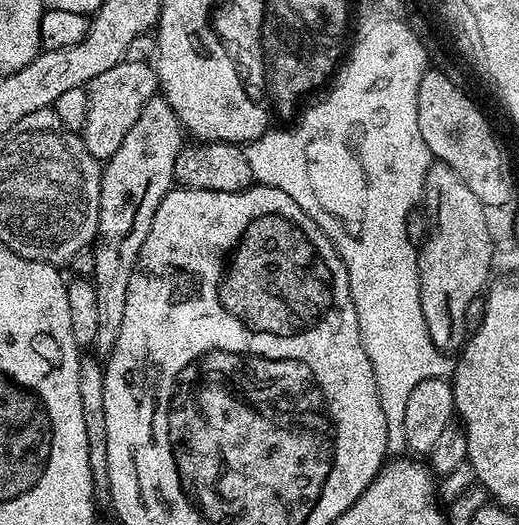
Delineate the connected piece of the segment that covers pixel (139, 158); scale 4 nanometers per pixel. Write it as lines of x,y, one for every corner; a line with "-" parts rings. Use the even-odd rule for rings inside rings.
156,97
141,109
141,117
137,117
133,129
125,133
121,149
102,164
99,220
93,244
93,284
99,306
99,324
93,347
100,351
100,356
110,355
117,341
131,274
137,269
139,254
145,245
145,237
149,237
149,225
153,225
157,205
161,205
175,183
175,162
184,146
185,132
177,113
166,99

